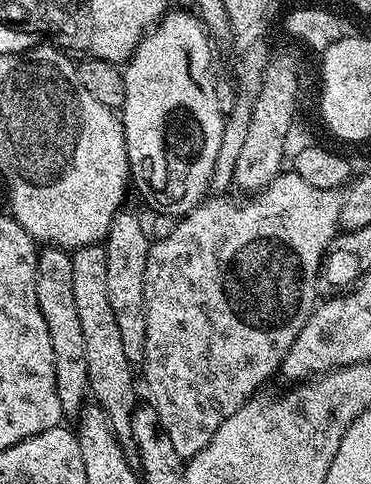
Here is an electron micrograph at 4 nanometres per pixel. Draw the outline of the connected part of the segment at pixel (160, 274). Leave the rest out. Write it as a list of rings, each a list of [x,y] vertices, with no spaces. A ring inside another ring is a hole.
[[[285,170],[274,180],[269,187],[255,192],[254,197],[248,197],[245,203],[228,197],[210,197],[200,206],[188,212],[177,222],[175,229],[169,236],[155,240],[149,246],[146,257],[146,345],[144,346],[144,361],[142,379],[152,395],[152,405],[156,408],[159,420],[166,435],[172,442],[178,455],[185,459],[192,458],[202,450],[218,431],[219,425],[233,416],[245,404],[246,400],[254,395],[266,379],[279,372],[281,361],[289,352],[290,345],[302,333],[302,325],[311,317],[318,306],[316,299],[316,282],[322,279],[321,271],[325,255],[332,239],[338,234],[340,227],[340,214],[342,213],[343,194],[339,190],[314,189],[307,181],[302,181],[295,171]]]

